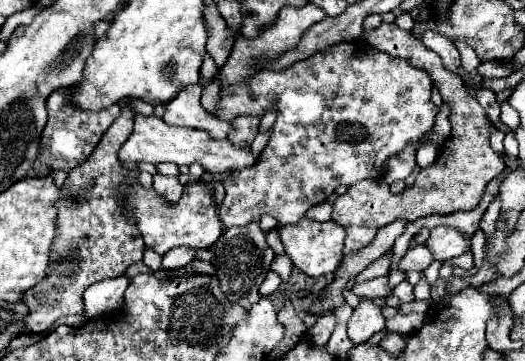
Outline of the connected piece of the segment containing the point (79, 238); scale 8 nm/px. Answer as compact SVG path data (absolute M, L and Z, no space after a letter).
M130 107L122 109L122 115L108 127L108 131L104 133L102 141L98 143L98 147L92 151L92 155L78 165L76 169L70 171L68 179L64 181L62 189L60 189L60 199L56 203L58 207L58 237L54 239L54 255L50 261L50 271L48 277L42 279L38 285L34 285L32 289L28 289L22 295L22 301L30 307L30 315L26 317L26 329L32 333L44 333L52 327L52 323L64 315L70 313L82 313L84 311L84 291L86 287L90 287L96 281L102 281L106 277L120 277L124 275L124 271L128 269L128 265L142 261L142 253L146 249L138 229L130 223L130 219L126 219L120 211L120 203L118 203L118 185L124 183L126 179L134 179L136 181L136 173L126 171L120 161L118 161L118 149L124 145L126 137L130 137L132 133L132 125L134 125L134 113Z

